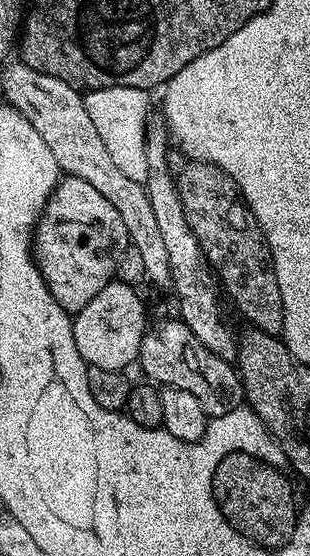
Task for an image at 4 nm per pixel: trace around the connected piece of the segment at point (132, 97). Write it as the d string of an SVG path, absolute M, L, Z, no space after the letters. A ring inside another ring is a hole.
M117 87L92 89L84 94L86 111L100 138L104 140L113 163L129 179L134 182L145 183L148 179L148 164L145 154L145 131L147 130L147 118L151 115L149 110L148 90L141 88Z

